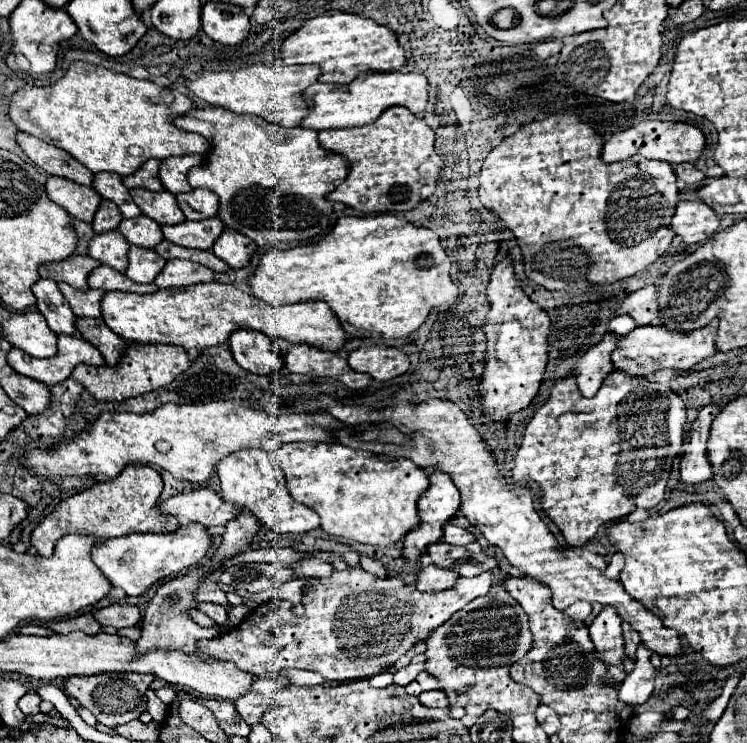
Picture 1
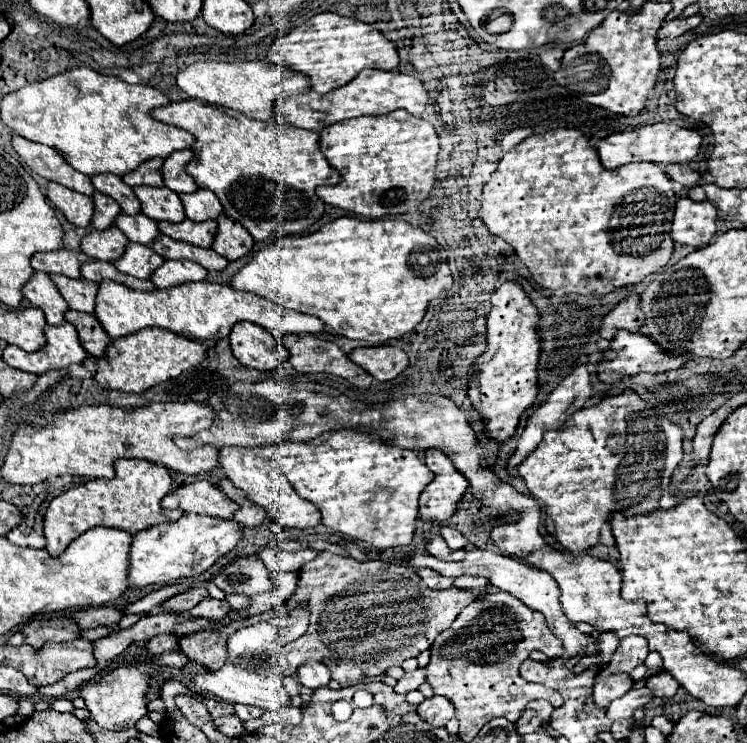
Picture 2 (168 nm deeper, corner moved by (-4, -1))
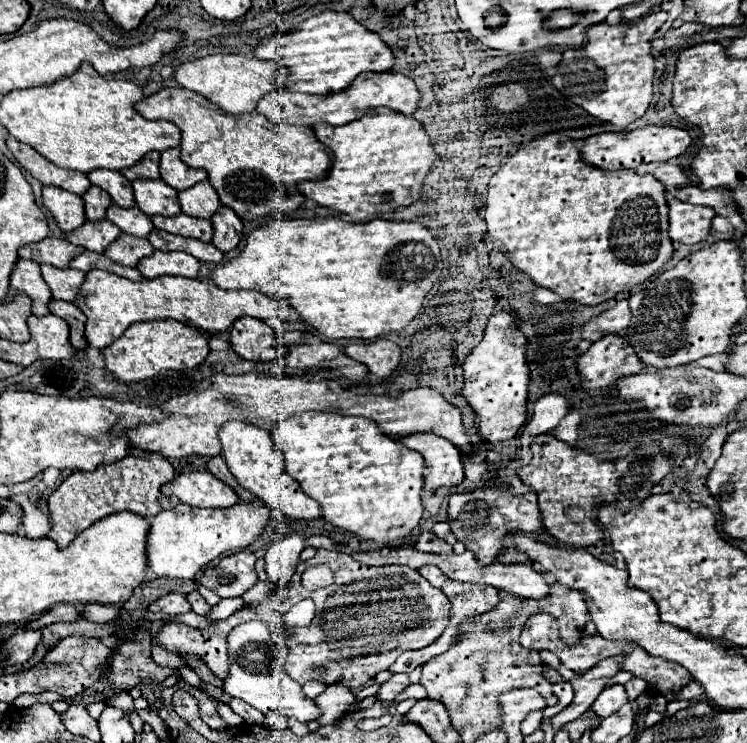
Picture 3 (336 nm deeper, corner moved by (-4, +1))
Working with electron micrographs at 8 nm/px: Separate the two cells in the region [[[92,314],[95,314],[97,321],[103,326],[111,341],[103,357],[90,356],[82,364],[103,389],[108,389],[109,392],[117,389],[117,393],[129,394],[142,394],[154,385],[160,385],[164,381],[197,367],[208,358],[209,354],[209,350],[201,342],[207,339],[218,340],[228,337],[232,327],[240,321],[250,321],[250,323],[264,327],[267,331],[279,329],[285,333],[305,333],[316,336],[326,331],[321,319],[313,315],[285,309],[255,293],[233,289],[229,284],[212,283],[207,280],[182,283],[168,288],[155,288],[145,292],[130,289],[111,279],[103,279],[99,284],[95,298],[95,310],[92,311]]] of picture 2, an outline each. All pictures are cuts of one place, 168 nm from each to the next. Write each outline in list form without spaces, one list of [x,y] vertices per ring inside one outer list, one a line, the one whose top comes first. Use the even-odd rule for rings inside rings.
[[[103,279],[95,298],[95,314],[97,321],[103,326],[111,340],[131,335],[146,327],[160,327],[183,335],[189,339],[203,342],[207,339],[223,339],[231,333],[232,327],[240,321],[260,325],[267,331],[285,331],[285,333],[305,333],[320,335],[326,331],[321,319],[313,315],[285,309],[277,303],[247,291],[210,281],[194,281],[182,283],[168,288],[155,288],[151,291],[138,291],[126,285]]]
[[[146,327],[131,335],[110,341],[103,357],[87,357],[83,365],[103,389],[113,392],[142,394],[154,385],[173,379],[208,358],[209,350],[195,339],[176,335],[160,327]]]

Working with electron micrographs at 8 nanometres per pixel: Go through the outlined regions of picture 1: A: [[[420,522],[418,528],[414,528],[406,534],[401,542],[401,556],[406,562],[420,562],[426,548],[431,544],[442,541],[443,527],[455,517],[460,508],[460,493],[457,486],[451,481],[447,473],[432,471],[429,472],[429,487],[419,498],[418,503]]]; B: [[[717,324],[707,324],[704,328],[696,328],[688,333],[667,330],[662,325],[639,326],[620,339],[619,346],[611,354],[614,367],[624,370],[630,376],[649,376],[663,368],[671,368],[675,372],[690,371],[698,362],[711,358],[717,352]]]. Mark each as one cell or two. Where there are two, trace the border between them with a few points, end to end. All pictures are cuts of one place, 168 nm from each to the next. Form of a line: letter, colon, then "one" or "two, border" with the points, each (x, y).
A: one
B: one

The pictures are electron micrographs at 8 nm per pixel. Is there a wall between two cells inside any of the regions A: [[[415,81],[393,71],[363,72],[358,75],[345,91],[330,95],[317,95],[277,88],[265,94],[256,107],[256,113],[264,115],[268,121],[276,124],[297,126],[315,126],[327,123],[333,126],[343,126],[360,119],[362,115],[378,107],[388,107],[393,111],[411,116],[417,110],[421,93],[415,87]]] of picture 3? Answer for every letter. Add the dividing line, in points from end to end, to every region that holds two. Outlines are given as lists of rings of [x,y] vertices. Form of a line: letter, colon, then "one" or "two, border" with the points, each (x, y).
A: one

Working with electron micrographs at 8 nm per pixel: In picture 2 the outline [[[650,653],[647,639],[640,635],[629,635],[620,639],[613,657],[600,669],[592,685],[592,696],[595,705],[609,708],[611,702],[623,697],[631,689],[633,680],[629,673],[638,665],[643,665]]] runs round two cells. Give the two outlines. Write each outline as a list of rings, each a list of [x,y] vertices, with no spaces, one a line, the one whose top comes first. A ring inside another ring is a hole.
[[[629,635],[620,639],[613,657],[600,669],[601,675],[612,675],[634,671],[638,665],[643,665],[647,654],[650,653],[647,639],[640,635]]]
[[[619,673],[609,676],[599,674],[592,685],[593,701],[598,707],[609,708],[611,702],[623,697],[632,685],[633,680],[628,674]]]

